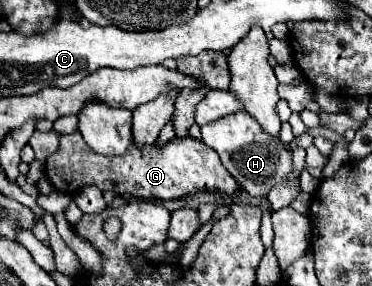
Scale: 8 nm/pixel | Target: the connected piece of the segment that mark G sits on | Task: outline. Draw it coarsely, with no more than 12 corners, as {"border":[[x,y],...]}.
{"border":[[82,135],[46,159],[56,191],[94,185],[142,199],[238,195],[216,151],[196,139],[122,157]]}

